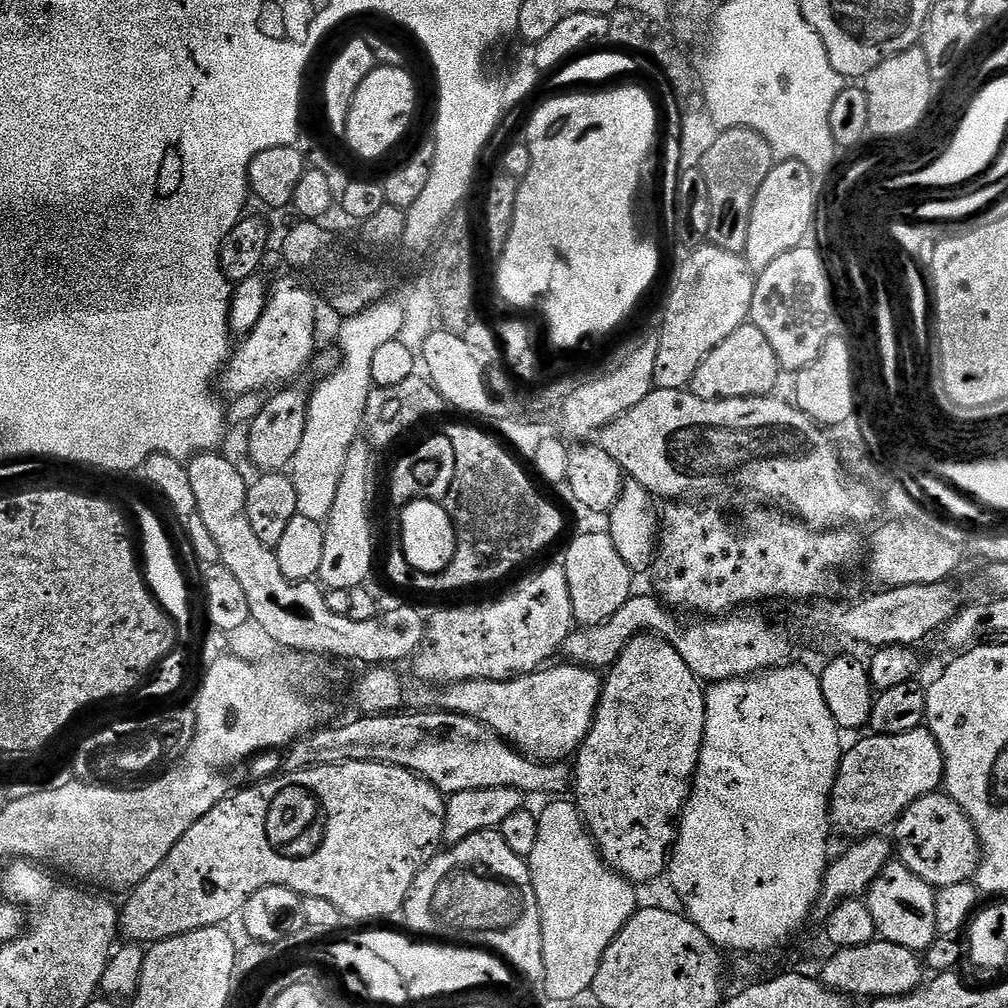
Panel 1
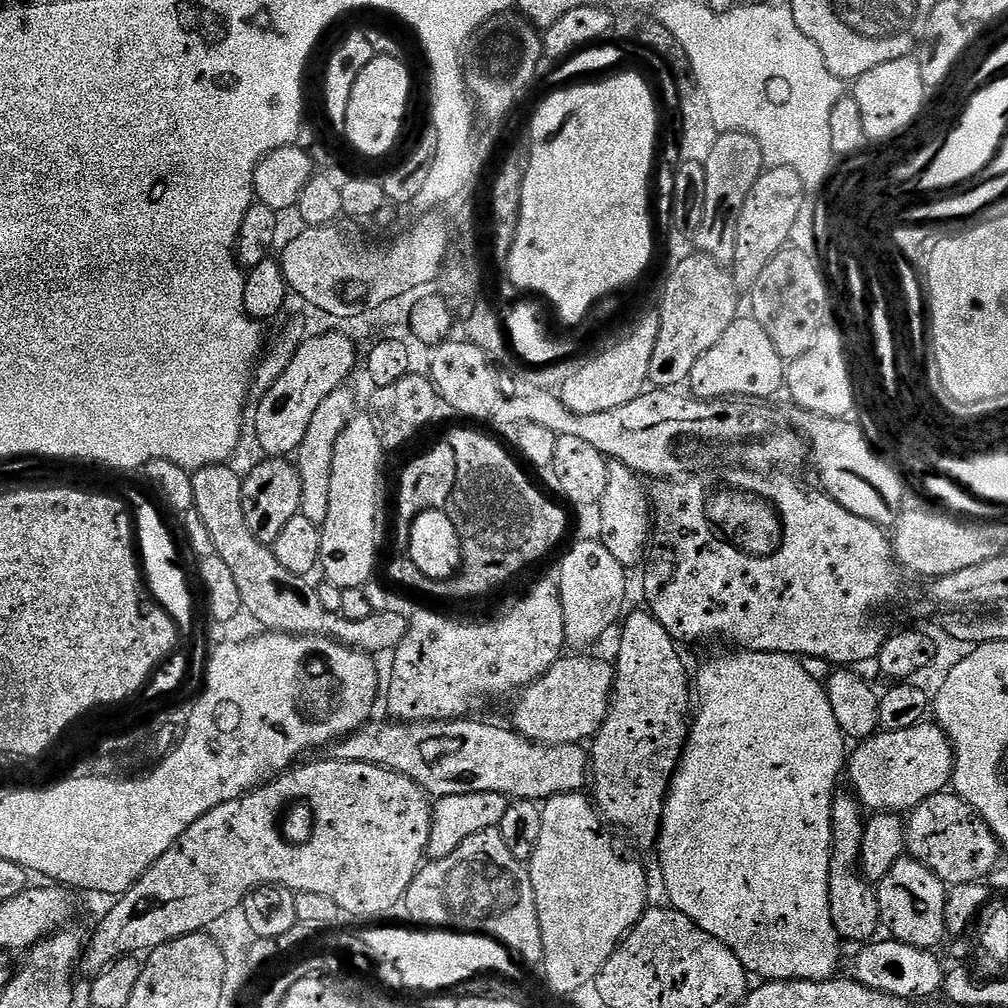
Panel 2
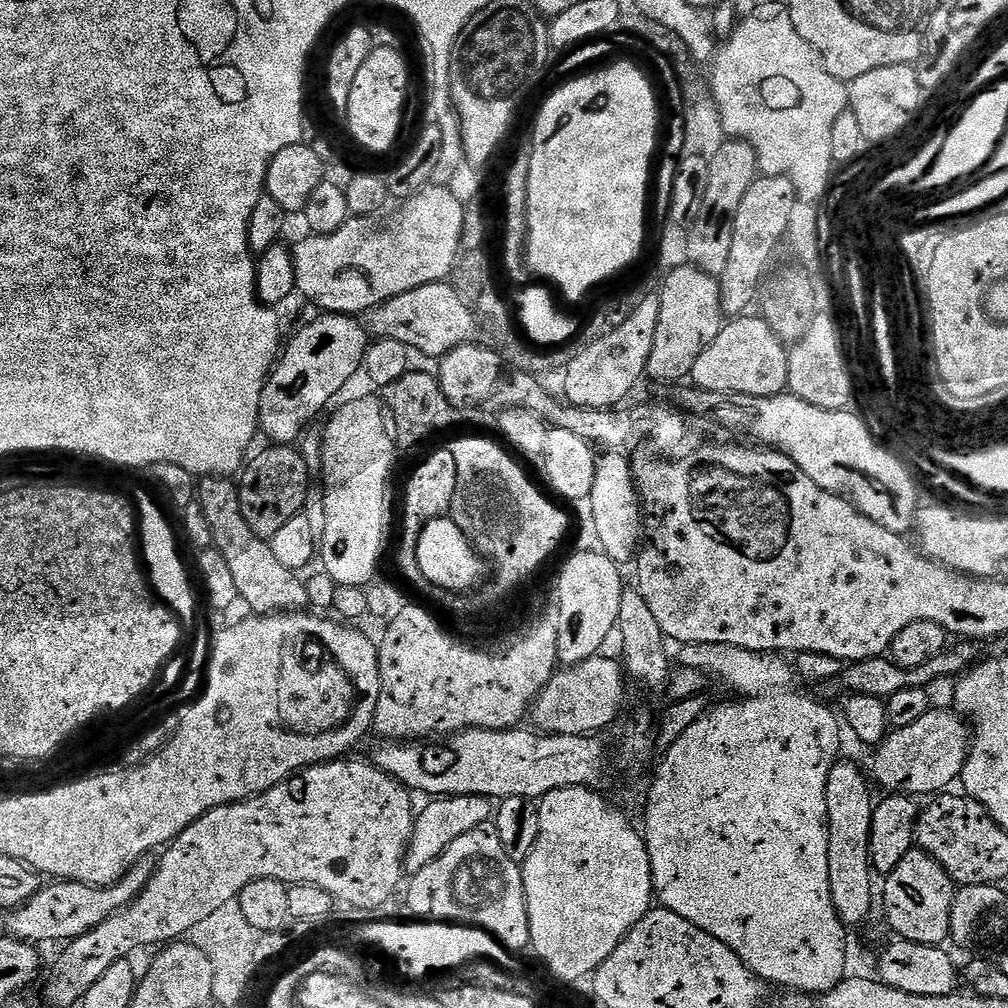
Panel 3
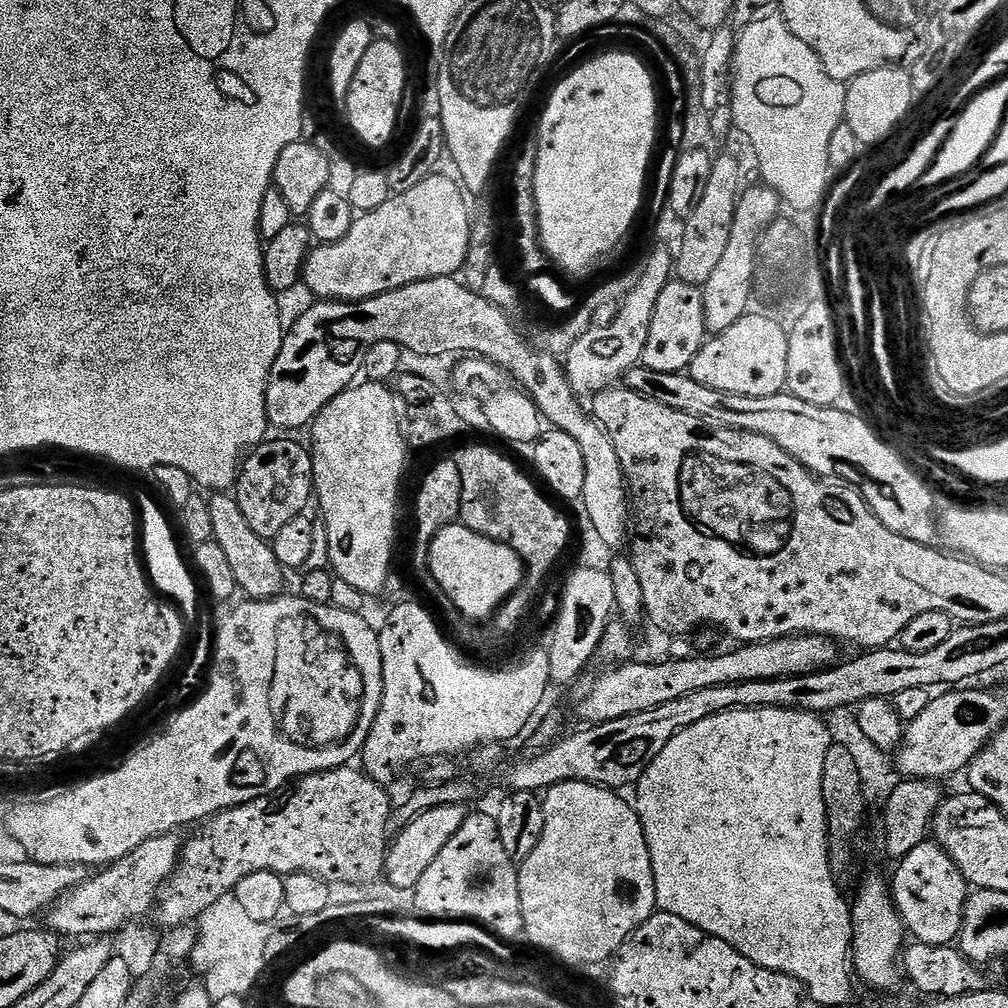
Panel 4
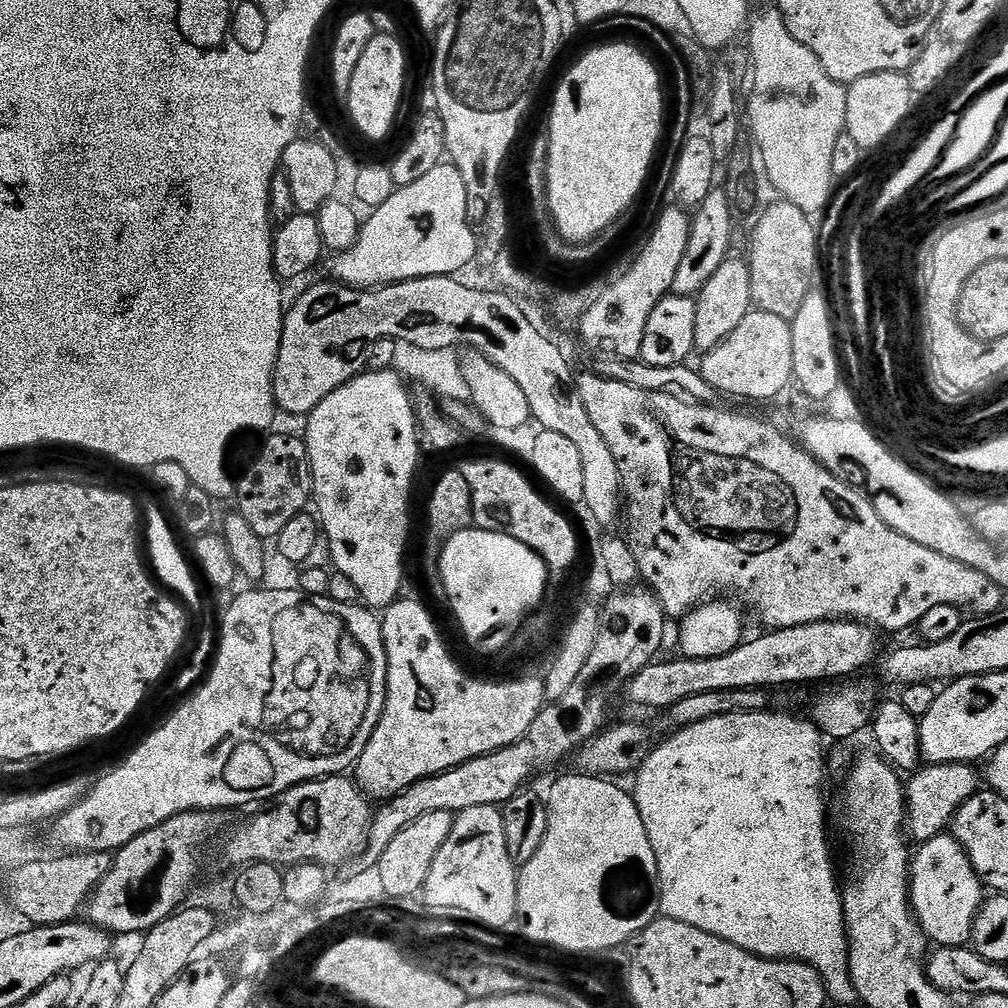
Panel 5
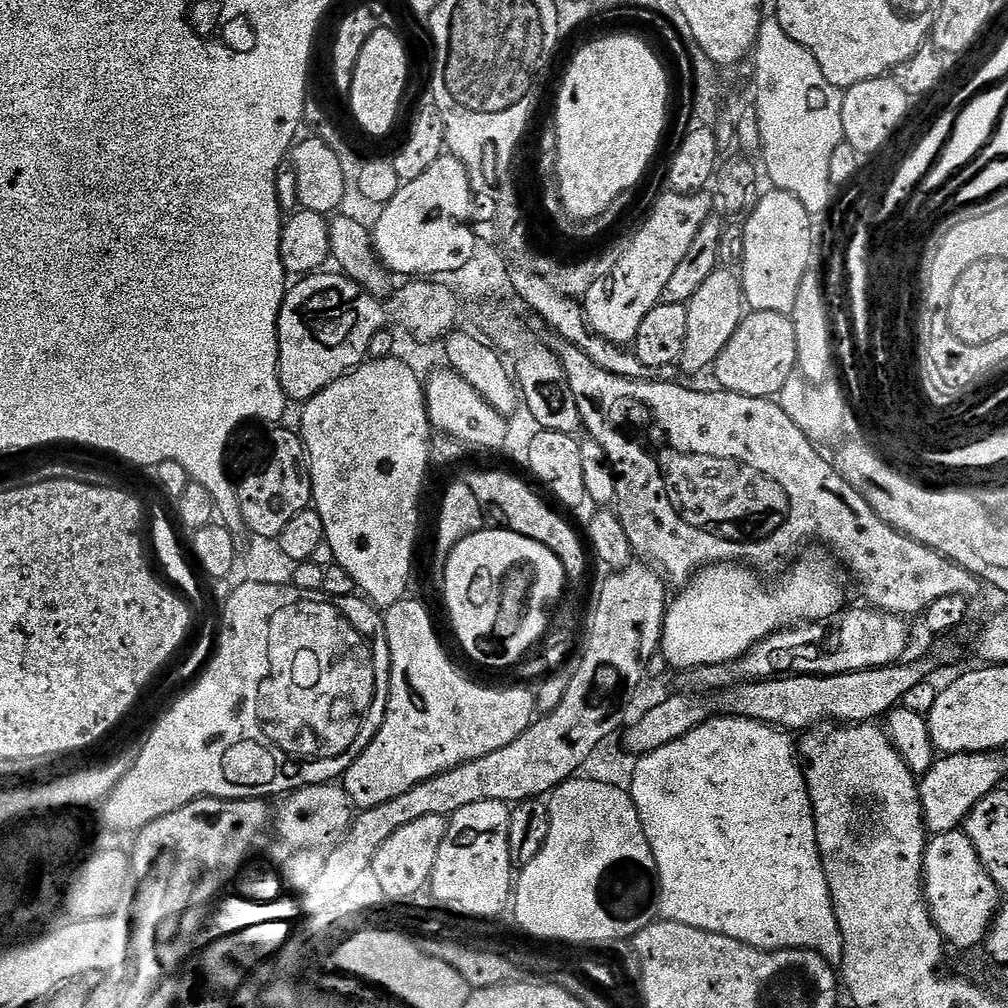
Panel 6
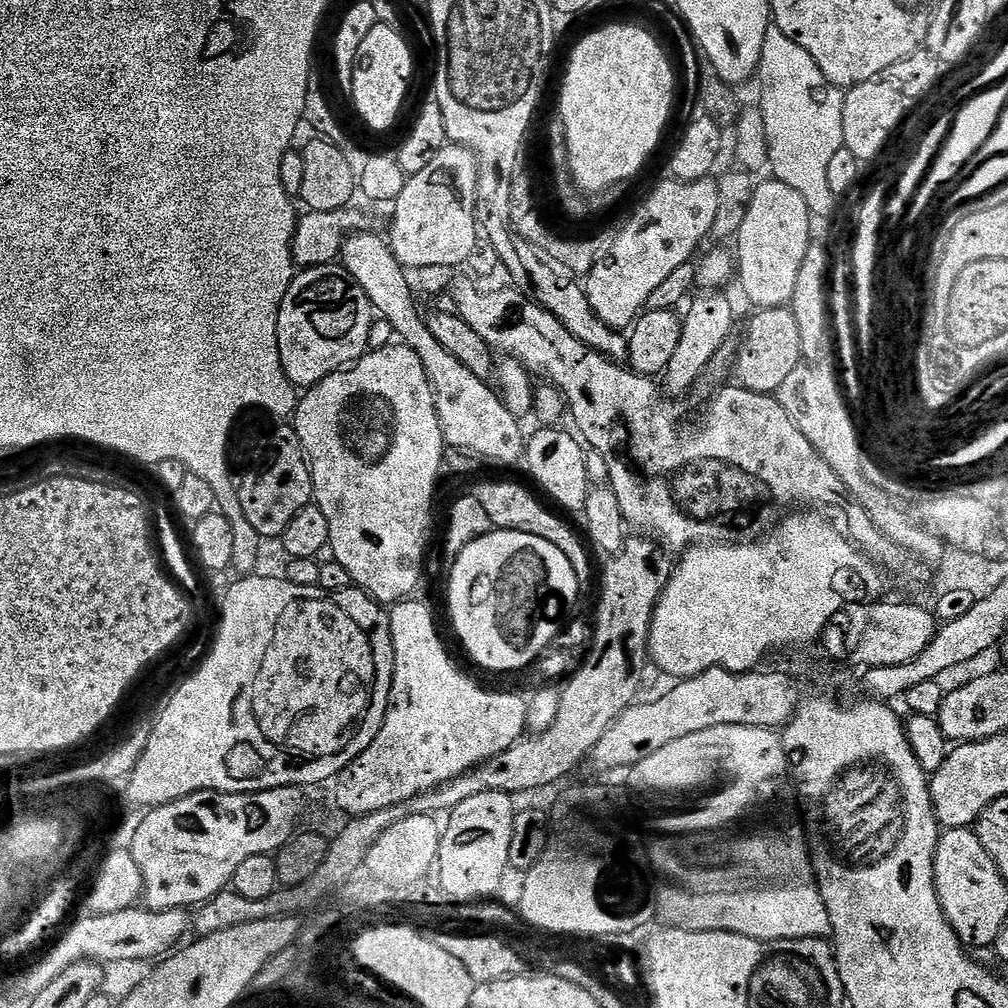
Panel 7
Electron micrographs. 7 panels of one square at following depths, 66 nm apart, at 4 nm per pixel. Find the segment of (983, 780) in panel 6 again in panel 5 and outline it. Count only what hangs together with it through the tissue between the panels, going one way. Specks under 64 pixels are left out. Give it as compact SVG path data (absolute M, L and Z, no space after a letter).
M928 764L927 766L921 767L919 770L911 773L906 780L906 832L913 841L916 839L916 842L923 842L934 838L935 836L941 835L951 825L954 814L958 809L965 804L973 796L973 794L978 791L981 787L982 780L976 777L975 767L972 764Z

